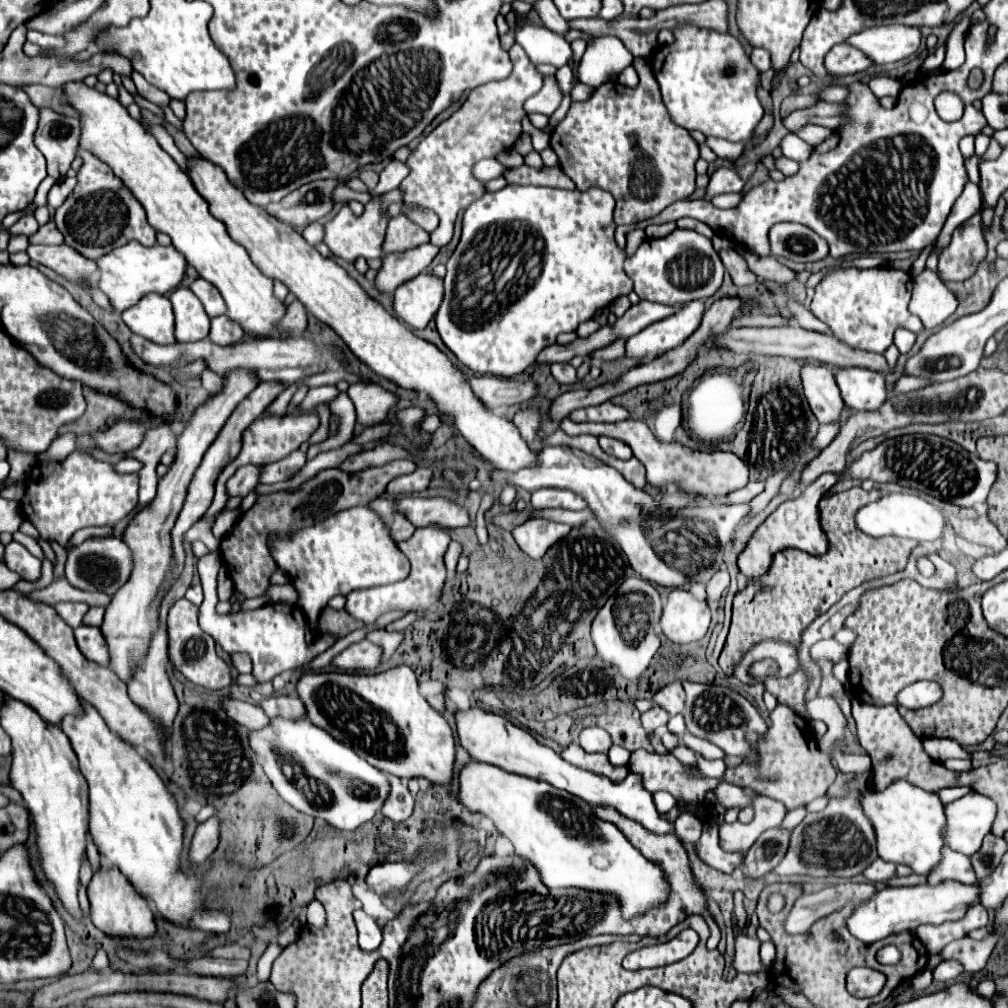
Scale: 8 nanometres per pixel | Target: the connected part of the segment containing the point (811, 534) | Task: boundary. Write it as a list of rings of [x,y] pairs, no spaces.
[[[848,469],[842,475],[832,475],[832,473],[824,473],[820,475],[812,485],[808,485],[800,497],[796,499],[788,499],[784,501],[752,535],[748,547],[744,549],[744,553],[738,557],[738,567],[740,571],[746,575],[748,581],[758,581],[768,573],[768,567],[772,565],[772,559],[776,555],[776,551],[784,551],[788,547],[796,547],[802,549],[806,553],[812,555],[824,555],[824,551],[828,551],[828,537],[824,535],[822,527],[820,527],[820,517],[816,517],[818,513],[818,503],[822,499],[822,495],[836,483],[840,481],[840,477],[844,477],[848,473]]]

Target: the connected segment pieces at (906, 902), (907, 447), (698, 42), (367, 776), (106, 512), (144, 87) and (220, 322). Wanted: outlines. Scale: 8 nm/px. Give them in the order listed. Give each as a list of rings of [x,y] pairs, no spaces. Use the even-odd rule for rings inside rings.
[[[944,881],[940,885],[914,885],[914,887],[886,887],[882,891],[876,891],[866,903],[858,905],[852,915],[846,919],[846,927],[858,941],[870,945],[874,941],[880,941],[888,935],[896,935],[902,931],[914,933],[918,925],[924,923],[946,923],[954,919],[962,919],[964,913],[972,903],[978,901],[980,885],[962,885]]]
[[[902,435],[896,439],[886,439],[876,449],[862,453],[862,457],[852,463],[850,475],[856,479],[872,479],[878,483],[902,483],[904,487],[918,489],[960,507],[986,503],[990,487],[996,481],[996,465],[992,461],[972,457],[966,449],[950,439],[934,437],[936,435]]]
[[[690,23],[674,25],[672,35],[674,43],[654,47],[648,57],[670,119],[684,129],[702,131],[706,137],[712,135],[726,141],[752,139],[764,111],[758,101],[760,73],[752,67],[744,45],[736,37],[728,37],[728,33]]]
[[[272,719],[268,727],[250,733],[250,745],[258,755],[264,757],[264,771],[270,777],[278,795],[294,809],[312,817],[320,817],[334,829],[342,829],[342,831],[358,829],[360,825],[372,821],[372,817],[382,809],[384,801],[388,799],[388,791],[390,791],[388,773],[366,763],[366,759],[356,755],[352,747],[336,741],[324,729],[314,727],[308,719],[300,719],[300,721]]]
[[[74,451],[62,463],[36,465],[26,479],[22,513],[40,531],[42,539],[56,539],[62,547],[74,531],[84,527],[114,525],[138,503],[138,475],[118,475],[112,465],[94,461],[88,453]]]
[[[132,71],[132,79],[134,79],[134,83],[136,83],[138,93],[140,93],[144,99],[156,103],[158,107],[168,107],[168,105],[170,105],[172,99],[170,99],[164,91],[160,91],[158,87],[152,87],[150,83],[146,83],[144,77],[142,77],[138,71]]]
[[[220,315],[212,319],[212,329],[208,337],[216,345],[232,345],[244,339],[244,331],[236,323],[232,323],[226,315]]]

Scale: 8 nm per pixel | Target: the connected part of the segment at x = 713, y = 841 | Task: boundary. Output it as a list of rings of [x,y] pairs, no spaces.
[[[708,821],[704,825],[702,837],[694,843],[696,853],[700,859],[704,859],[706,865],[710,865],[712,869],[718,869],[722,873],[732,873],[734,869],[738,869],[744,863],[744,855],[742,851],[738,853],[728,853],[720,847],[720,839],[718,839],[718,823],[716,821]]]

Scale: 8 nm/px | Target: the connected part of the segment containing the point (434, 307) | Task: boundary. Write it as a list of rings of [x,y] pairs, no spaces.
[[[424,271],[394,291],[394,311],[410,329],[420,331],[436,315],[442,295],[442,279]]]

